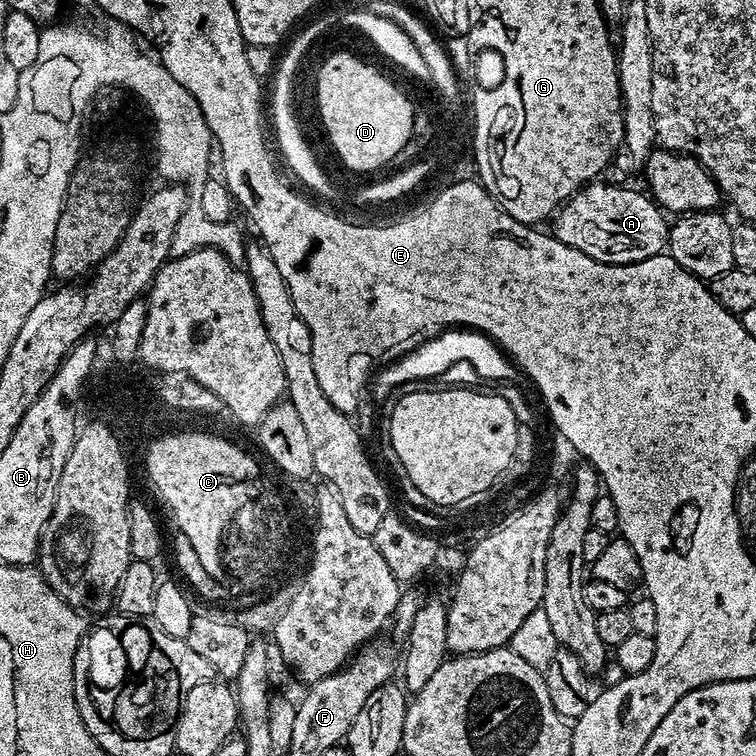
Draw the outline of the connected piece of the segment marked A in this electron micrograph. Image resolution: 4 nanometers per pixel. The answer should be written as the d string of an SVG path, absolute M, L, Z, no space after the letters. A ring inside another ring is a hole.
M600 183L584 185L556 209L551 235L603 264L633 264L661 255L668 247L670 224L660 205L643 191Z

